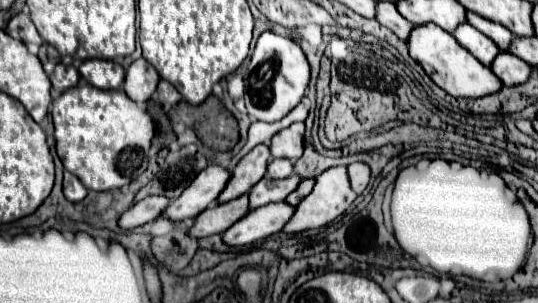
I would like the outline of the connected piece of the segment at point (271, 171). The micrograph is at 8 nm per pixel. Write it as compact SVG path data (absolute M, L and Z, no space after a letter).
M275 158L275 160L271 160L271 164L267 168L267 174L271 178L287 178L287 176L293 174L293 162L283 160L283 158Z

